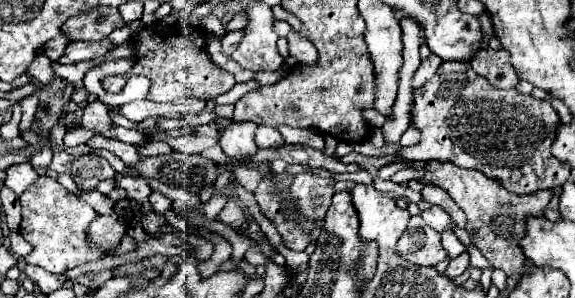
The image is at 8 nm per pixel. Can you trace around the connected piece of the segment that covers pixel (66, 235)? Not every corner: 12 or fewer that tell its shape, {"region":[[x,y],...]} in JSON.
{"region":[[57,178],[21,194],[27,264],[63,274],[105,254],[85,230],[97,212]]}

